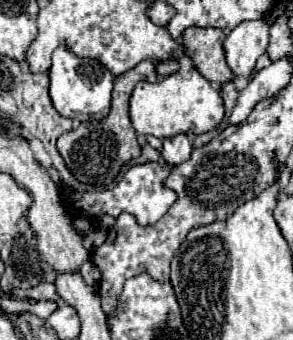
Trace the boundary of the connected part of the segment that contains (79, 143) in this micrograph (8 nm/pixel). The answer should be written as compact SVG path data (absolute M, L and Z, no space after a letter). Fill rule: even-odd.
M151 60L139 62L133 70L117 76L115 88L113 88L113 102L111 102L111 112L103 120L91 120L91 122L81 122L77 130L69 130L57 138L57 150L63 156L69 172L87 186L93 188L107 188L109 184L115 182L119 170L123 164L127 164L133 158L141 156L141 146L137 142L137 134L131 126L129 120L129 98L133 88L139 82L155 82L155 64Z

